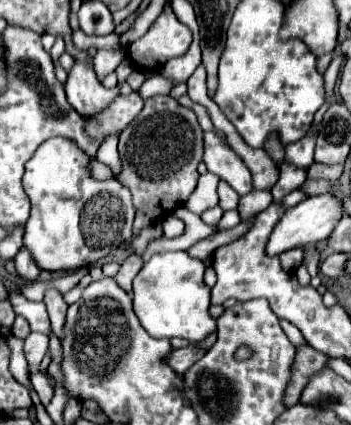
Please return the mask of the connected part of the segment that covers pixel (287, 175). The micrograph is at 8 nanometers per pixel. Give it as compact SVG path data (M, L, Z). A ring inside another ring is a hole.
M281 162L281 176L279 176L279 182L271 188L271 194L273 194L273 200L281 200L285 194L293 192L297 186L301 186L301 182L305 182L307 178L307 172L303 168L297 168L293 166L291 162Z

